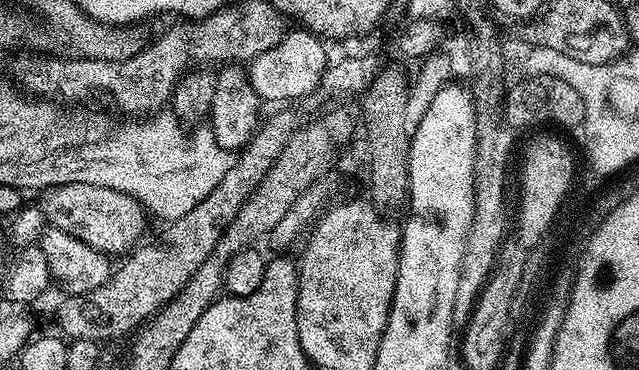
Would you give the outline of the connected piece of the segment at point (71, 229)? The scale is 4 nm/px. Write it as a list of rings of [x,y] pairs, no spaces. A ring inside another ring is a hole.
[[[67,184],[46,187],[40,198],[41,212],[50,227],[67,232],[105,254],[124,255],[142,241],[148,220],[147,212],[130,194],[95,184]]]

